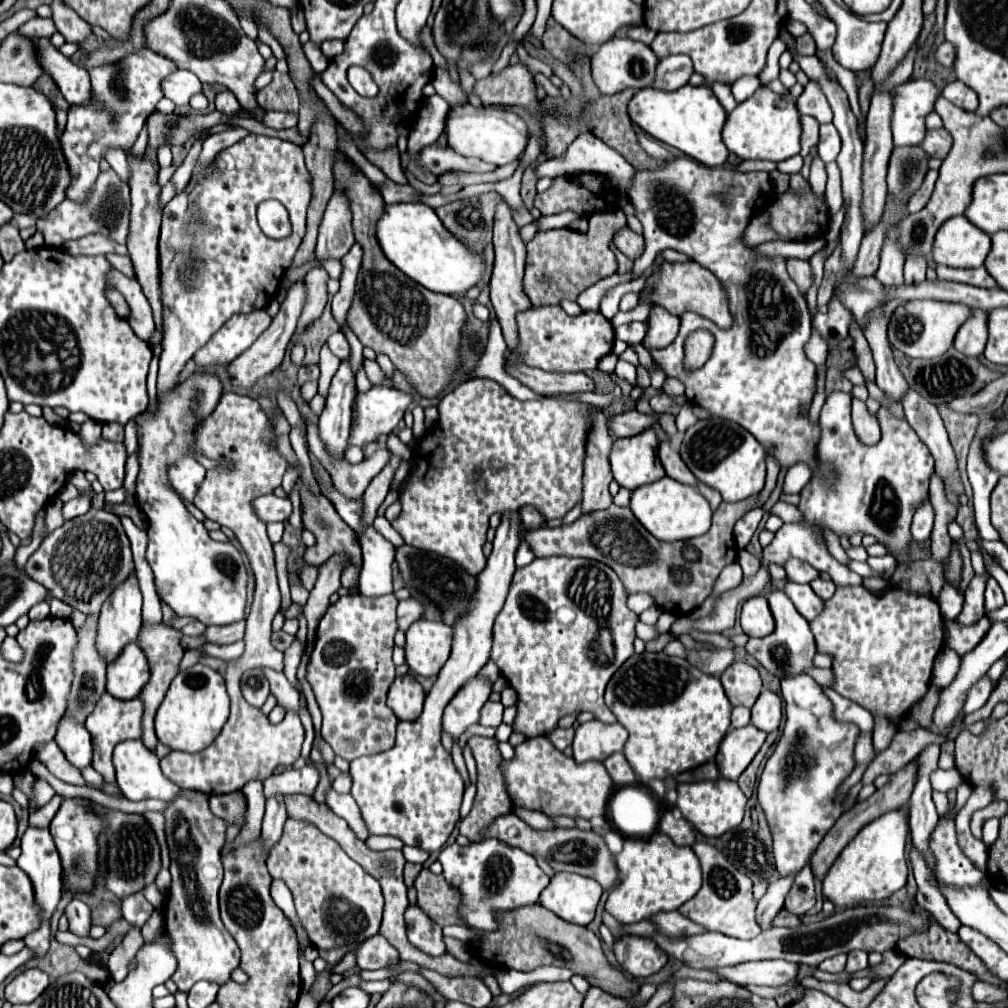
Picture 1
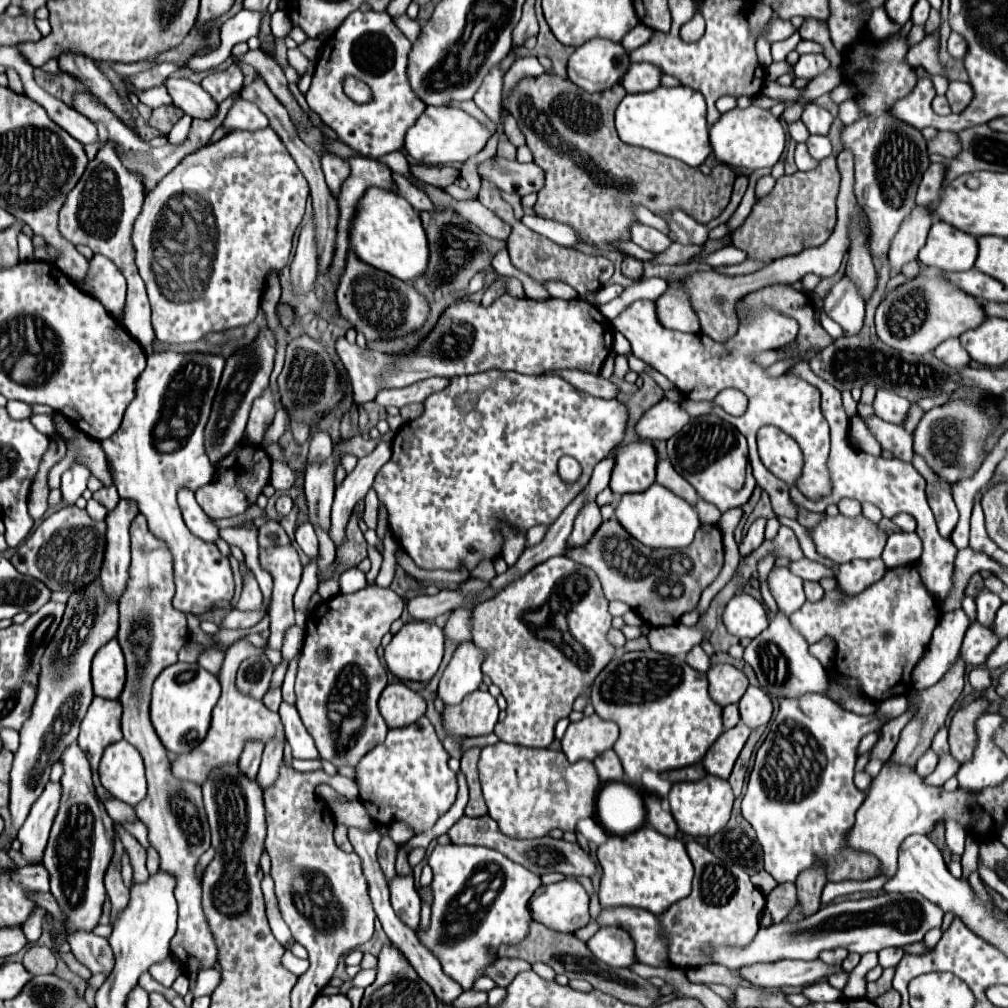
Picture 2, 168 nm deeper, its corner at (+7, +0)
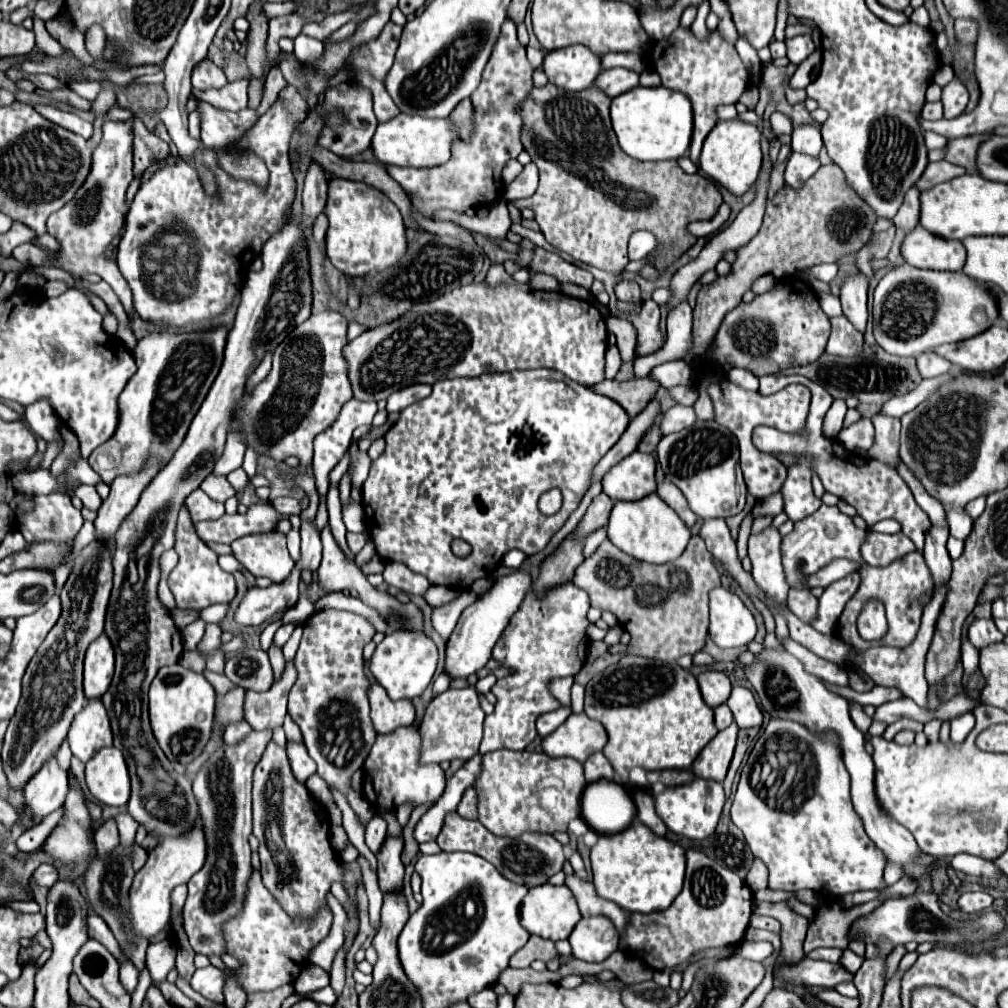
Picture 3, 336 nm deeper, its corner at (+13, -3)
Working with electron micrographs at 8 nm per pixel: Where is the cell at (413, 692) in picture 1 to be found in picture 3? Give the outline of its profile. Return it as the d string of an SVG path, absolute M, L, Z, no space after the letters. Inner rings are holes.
M373 682L369 688L369 702L371 720L377 734L389 734L401 726L411 726L415 722L415 706L411 700L391 700L377 682Z

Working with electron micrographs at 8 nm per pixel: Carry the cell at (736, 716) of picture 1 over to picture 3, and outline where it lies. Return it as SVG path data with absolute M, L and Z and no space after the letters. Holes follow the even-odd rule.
M727 704L717 706L717 708L715 708L715 726L717 726L719 730L723 730L723 728L727 728L731 722L733 722L733 714L731 714L729 706L727 706Z

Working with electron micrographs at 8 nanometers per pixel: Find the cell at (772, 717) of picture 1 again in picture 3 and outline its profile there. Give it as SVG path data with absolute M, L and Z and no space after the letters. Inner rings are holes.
M735 686L729 700L727 700L727 706L731 708L733 718L739 728L761 726L763 712L761 712L755 696L751 694L751 690L747 690L743 686Z

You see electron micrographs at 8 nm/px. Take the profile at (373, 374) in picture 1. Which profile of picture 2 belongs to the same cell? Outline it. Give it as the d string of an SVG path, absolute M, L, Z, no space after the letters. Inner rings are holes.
M501 295L495 299L489 307L477 305L469 299L459 299L453 305L445 309L445 313L439 317L435 327L427 333L427 337L417 345L417 349L401 355L389 355L375 349L361 349L357 343L347 343L345 337L337 339L337 355L349 375L351 389L353 389L353 403L363 405L375 399L375 395L381 389L391 387L407 387L411 383L417 383L421 379L429 377L455 377L455 375L471 375L481 373L489 369L503 369L503 371L517 371L525 375L541 375L545 371L559 371L559 369L579 369L593 375L599 375L603 361L611 353L613 347L613 325L609 323L603 313L583 301L583 299L515 299L511 295Z

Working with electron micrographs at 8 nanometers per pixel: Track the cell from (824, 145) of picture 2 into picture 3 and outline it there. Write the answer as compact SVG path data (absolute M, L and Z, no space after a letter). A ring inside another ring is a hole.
M793 152L791 158L787 160L787 170L785 170L785 184L799 188L801 182L805 182L809 176L813 176L819 170L821 162L817 156Z

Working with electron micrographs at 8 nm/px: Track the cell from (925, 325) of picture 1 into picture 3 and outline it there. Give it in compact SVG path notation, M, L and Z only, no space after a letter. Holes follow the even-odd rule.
M901 264L881 278L873 296L875 340L885 352L897 356L919 356L945 342L973 338L999 318L997 302L985 294L985 286L963 272L935 272Z

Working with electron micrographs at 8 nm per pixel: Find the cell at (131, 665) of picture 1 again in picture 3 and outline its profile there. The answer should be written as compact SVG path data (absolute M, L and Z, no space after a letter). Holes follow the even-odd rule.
M101 634L85 654L85 696L101 698L113 678L115 654L109 638Z

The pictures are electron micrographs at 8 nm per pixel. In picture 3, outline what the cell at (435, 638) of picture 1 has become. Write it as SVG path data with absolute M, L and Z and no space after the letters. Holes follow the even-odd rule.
M395 630L385 636L381 644L377 644L375 654L369 662L369 672L375 676L375 680L387 690L389 698L401 700L401 698L415 698L423 694L423 690L429 686L433 674L437 668L437 646L435 642L419 630Z

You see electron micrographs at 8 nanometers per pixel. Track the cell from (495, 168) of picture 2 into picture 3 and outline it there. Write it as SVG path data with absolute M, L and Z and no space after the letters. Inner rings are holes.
M531 162L509 186L505 186L503 198L509 202L519 200L519 198L529 198L531 192L537 190L537 180L539 180L539 172L537 172L537 166Z

